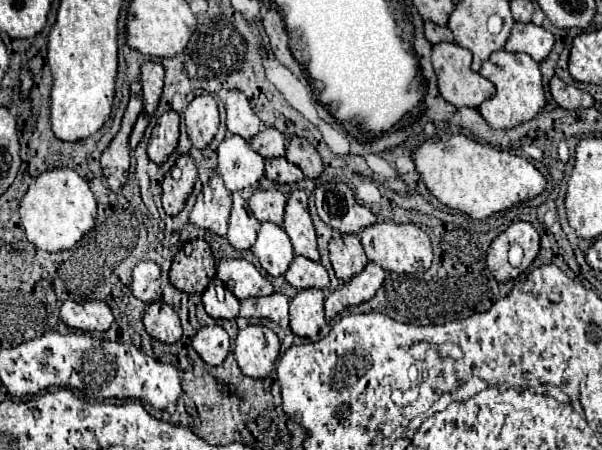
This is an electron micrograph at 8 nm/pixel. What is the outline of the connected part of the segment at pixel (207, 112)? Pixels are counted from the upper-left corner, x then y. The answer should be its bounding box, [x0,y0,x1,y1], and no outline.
[184,94,220,148]

